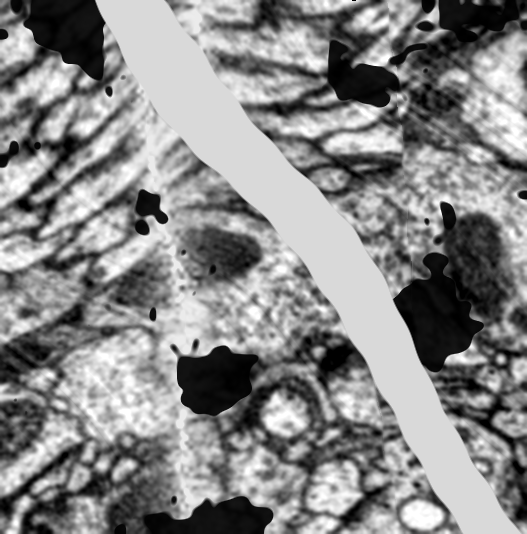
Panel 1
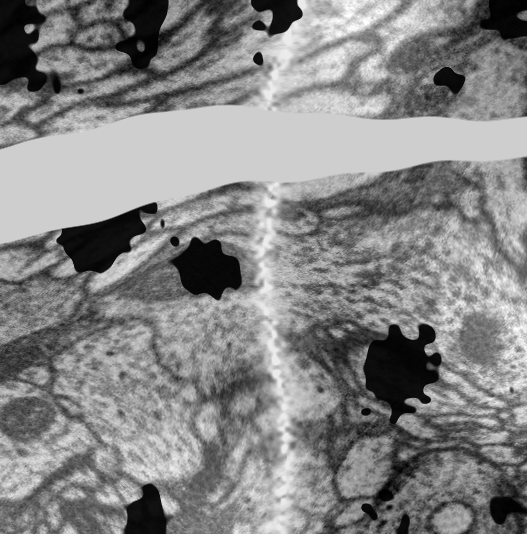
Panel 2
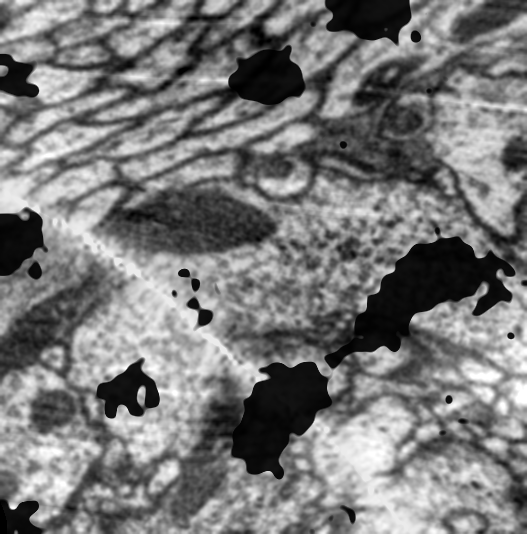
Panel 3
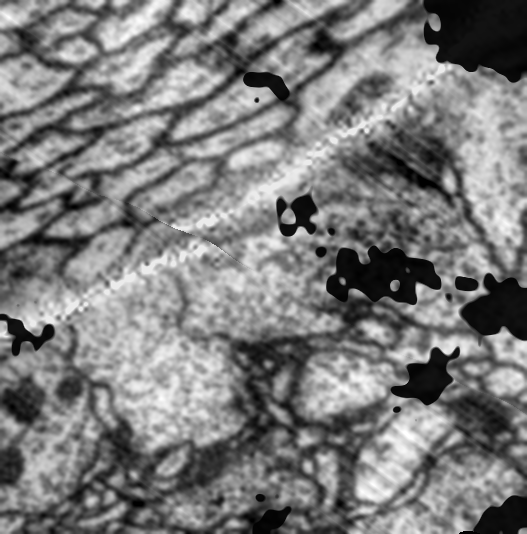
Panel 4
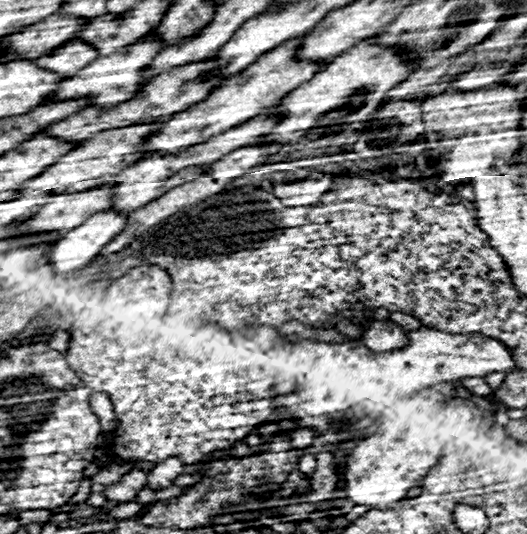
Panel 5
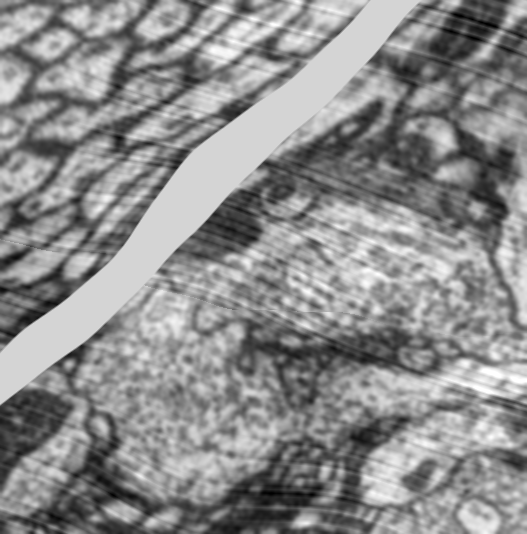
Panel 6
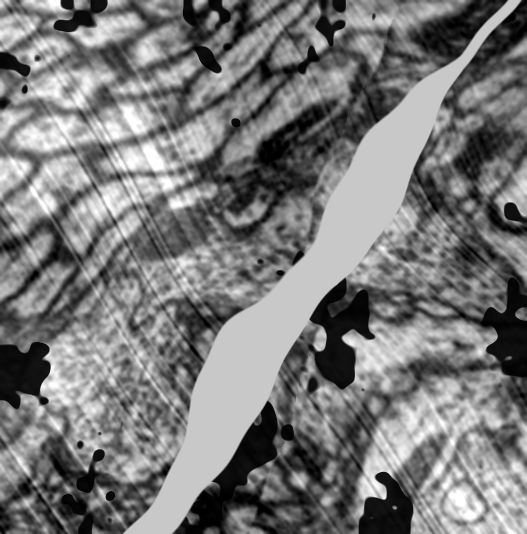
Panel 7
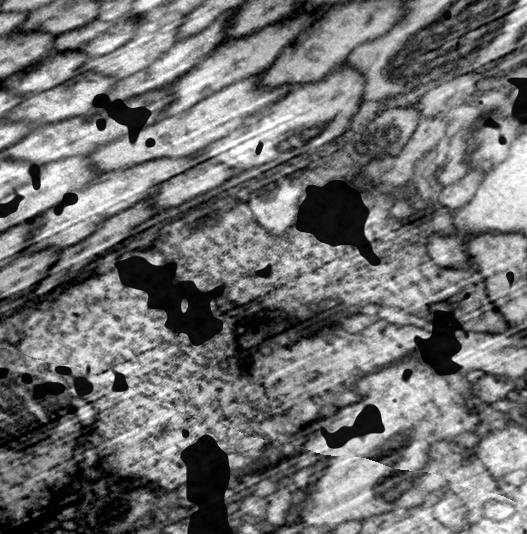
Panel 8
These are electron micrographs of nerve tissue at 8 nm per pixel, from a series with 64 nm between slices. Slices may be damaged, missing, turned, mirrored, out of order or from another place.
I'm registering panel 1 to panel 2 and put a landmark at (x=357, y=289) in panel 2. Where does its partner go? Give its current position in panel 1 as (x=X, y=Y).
(x=391, y=259)

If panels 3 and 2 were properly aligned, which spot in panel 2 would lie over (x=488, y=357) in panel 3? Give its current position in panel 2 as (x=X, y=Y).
(x=499, y=391)

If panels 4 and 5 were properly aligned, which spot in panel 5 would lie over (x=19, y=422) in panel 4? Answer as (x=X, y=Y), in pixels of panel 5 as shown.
(x=19, y=421)

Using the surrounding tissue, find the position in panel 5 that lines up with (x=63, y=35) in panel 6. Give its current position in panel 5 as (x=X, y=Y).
(x=73, y=52)

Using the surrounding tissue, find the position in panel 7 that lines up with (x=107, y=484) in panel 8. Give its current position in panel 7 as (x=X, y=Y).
(x=67, y=485)

